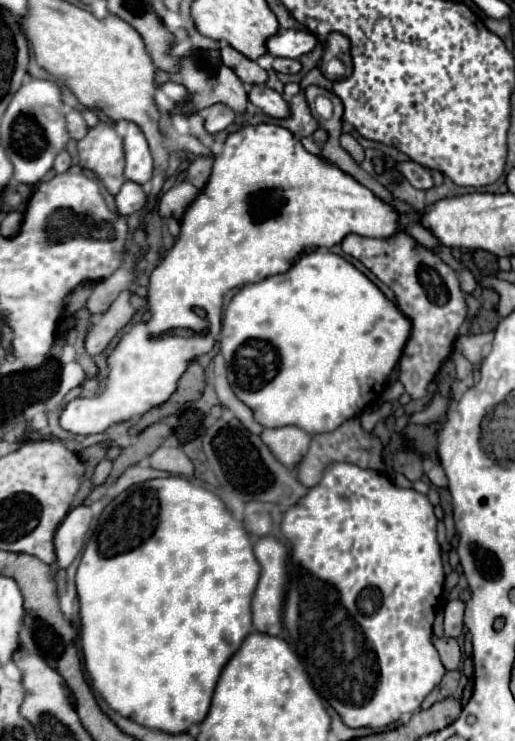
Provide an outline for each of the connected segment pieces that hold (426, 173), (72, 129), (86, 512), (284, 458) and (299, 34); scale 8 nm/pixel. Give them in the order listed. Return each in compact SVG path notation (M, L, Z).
M406 160L406 162L398 162L396 164L396 170L400 176L404 176L414 188L420 188L420 190L428 190L434 186L432 182L432 176L430 176L430 170L420 166L418 162L412 162L412 160Z
M72 110L68 116L66 116L66 124L68 124L68 134L74 142L78 142L80 138L84 138L84 134L88 132L88 126L82 118L82 114L78 110Z
M78 506L60 524L60 528L56 532L56 538L54 538L57 562L60 564L60 568L68 568L70 562L80 552L84 534L90 526L90 520L92 520L90 506Z
M282 426L282 428L264 428L262 430L264 444L272 450L278 462L288 466L290 470L298 466L302 456L310 446L310 434L300 430L298 426Z
M278 30L266 40L266 52L270 56L284 56L284 58L300 58L302 54L310 52L316 46L316 36L308 30Z

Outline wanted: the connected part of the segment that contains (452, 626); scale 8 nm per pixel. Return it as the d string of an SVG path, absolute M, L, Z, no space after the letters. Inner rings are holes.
M448 600L444 608L444 634L450 638L458 638L464 630L464 604L460 600Z

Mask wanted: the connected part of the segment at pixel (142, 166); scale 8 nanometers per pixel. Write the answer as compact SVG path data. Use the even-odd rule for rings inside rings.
M134 122L128 124L124 136L124 152L126 152L124 176L132 182L146 184L152 178L152 156L142 130Z

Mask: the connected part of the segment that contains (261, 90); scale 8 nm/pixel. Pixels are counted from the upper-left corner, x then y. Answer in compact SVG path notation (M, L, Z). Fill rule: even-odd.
M254 84L252 90L248 92L248 100L250 100L250 104L264 110L272 118L286 118L288 116L288 104L284 102L282 94L278 94L272 88Z

